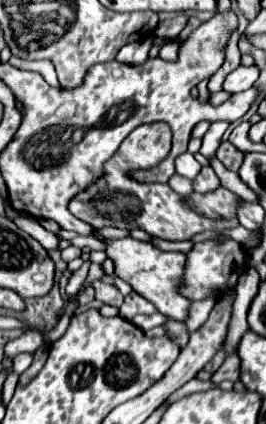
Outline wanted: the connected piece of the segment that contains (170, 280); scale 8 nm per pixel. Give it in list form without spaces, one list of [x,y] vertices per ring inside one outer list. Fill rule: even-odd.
[[[131,237],[105,241],[105,243],[107,243],[107,255],[115,261],[115,275],[127,281],[147,301],[151,301],[157,307],[157,311],[163,313],[165,317],[171,317],[181,323],[187,321],[191,301],[179,291],[179,285],[185,273],[183,269],[187,263],[185,253],[165,253],[147,241],[137,241]]]

